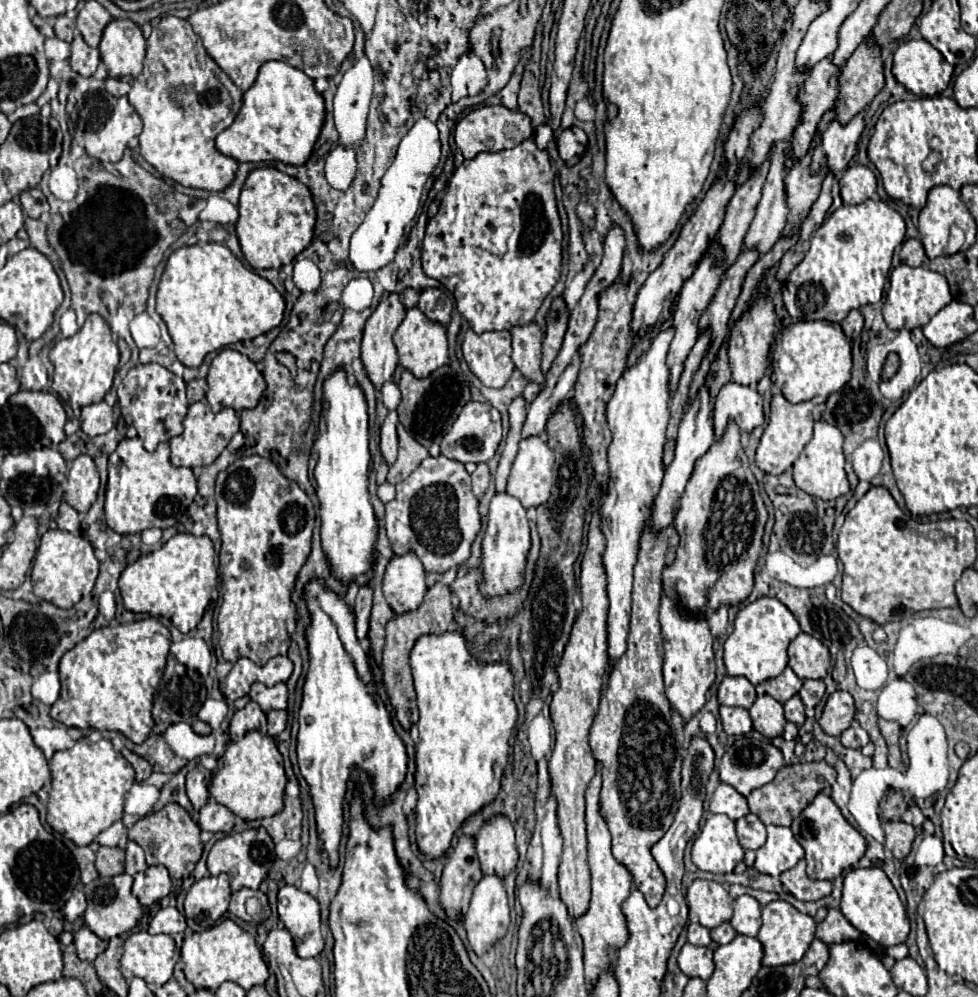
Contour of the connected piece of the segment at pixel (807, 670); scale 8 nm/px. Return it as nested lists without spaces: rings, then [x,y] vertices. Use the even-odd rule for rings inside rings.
[[[798,634],[788,648],[790,668],[802,680],[808,678],[824,678],[830,668],[830,652],[828,648],[808,634]]]

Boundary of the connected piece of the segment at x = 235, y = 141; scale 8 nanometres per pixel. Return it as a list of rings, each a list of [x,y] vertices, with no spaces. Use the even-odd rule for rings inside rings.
[[[264,62],[258,70],[258,76],[250,90],[242,96],[242,108],[236,114],[232,126],[216,136],[216,148],[224,154],[234,158],[236,162],[272,162],[280,160],[284,164],[304,164],[314,148],[314,142],[320,134],[324,122],[324,100],[314,90],[312,80],[298,68],[292,68],[286,62]]]

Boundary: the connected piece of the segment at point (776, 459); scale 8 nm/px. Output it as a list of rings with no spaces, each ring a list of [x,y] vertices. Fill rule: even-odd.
[[[782,394],[774,396],[770,422],[764,428],[764,434],[756,448],[756,466],[766,474],[782,474],[784,470],[788,470],[798,458],[798,454],[802,452],[802,448],[810,442],[812,426],[814,426],[814,404],[812,402],[790,404]]]

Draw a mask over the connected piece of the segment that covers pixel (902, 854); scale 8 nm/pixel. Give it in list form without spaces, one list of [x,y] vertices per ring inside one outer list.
[[[890,820],[882,824],[884,832],[886,832],[886,842],[884,846],[892,852],[892,856],[896,860],[904,860],[912,848],[912,840],[916,836],[914,826],[902,822],[902,820]]]

